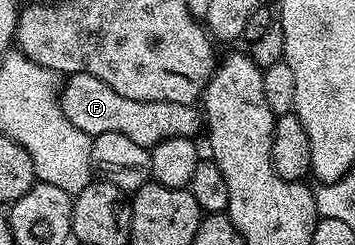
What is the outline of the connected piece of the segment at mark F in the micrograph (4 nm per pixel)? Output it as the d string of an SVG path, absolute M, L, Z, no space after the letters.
M91 73L68 76L60 88L59 98L63 117L90 137L99 133L123 133L135 145L151 149L173 135L193 139L203 131L203 115L196 106L179 105L175 101L135 101L115 93L111 85L99 81L99 77L91 77Z

